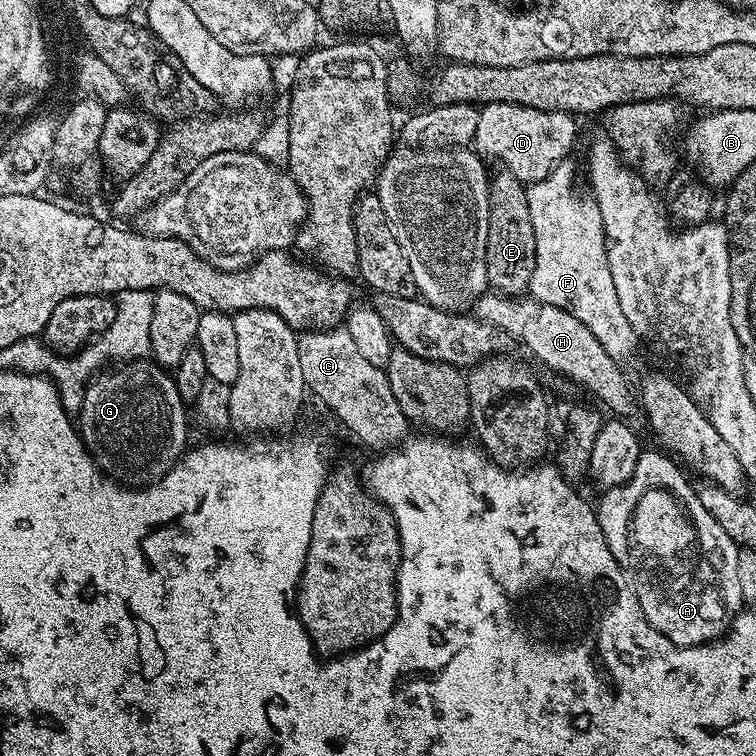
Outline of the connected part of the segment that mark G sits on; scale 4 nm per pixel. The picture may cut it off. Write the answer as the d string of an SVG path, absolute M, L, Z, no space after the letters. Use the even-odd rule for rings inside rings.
M151 359L124 362L113 368L116 368L113 372L105 371L89 379L78 413L80 438L88 447L92 459L105 473L117 474L116 472L122 471L125 460L128 464L144 464L146 471L153 472L151 475L159 478L171 470L173 464L189 447L188 416L184 413L186 403L179 396L178 386L173 377Z

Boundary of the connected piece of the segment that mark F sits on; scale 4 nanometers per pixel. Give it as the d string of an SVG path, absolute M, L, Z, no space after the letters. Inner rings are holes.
M571 159L563 160L548 175L548 192L552 192L548 204L532 196L530 216L536 216L536 265L528 292L542 303L568 311L594 334L610 358L624 362L632 347L638 344L638 337L630 322L626 322L622 306L618 306L618 290L614 290L614 278L610 278L602 214L595 199L583 200L571 188L572 163ZM576 220L580 220L584 228L572 228Z

